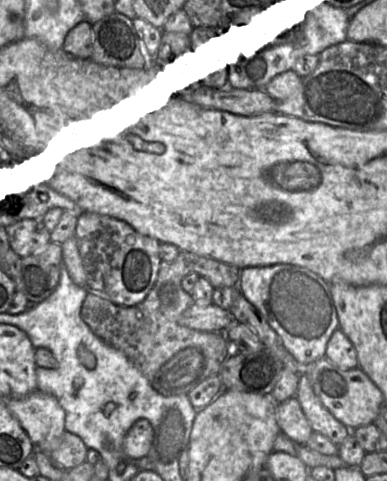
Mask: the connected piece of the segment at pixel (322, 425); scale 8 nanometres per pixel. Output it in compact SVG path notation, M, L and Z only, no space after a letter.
M305 370L300 373L295 398L299 401L314 432L327 437L337 446L341 445L351 435L352 431L335 419L314 394Z

